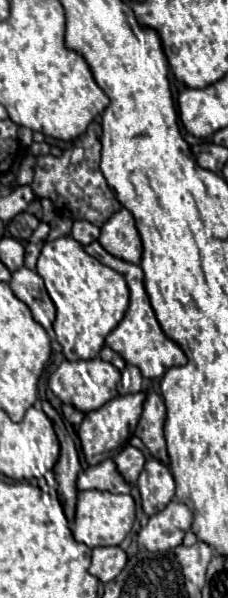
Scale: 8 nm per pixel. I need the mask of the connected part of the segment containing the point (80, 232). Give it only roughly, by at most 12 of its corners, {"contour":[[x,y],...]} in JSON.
{"contour":[[74,221],[72,237],[82,245],[98,241],[100,229]]}

